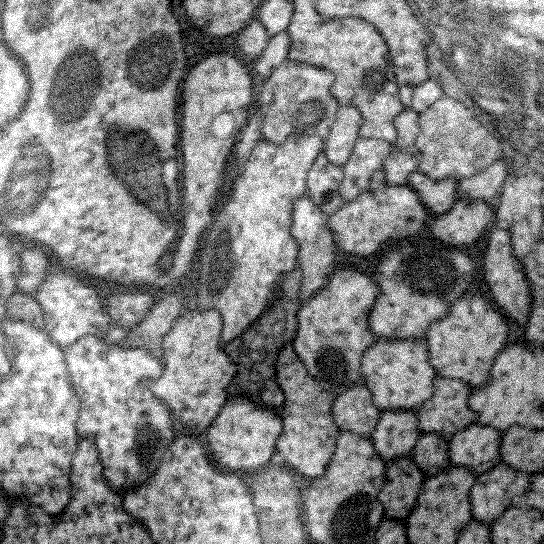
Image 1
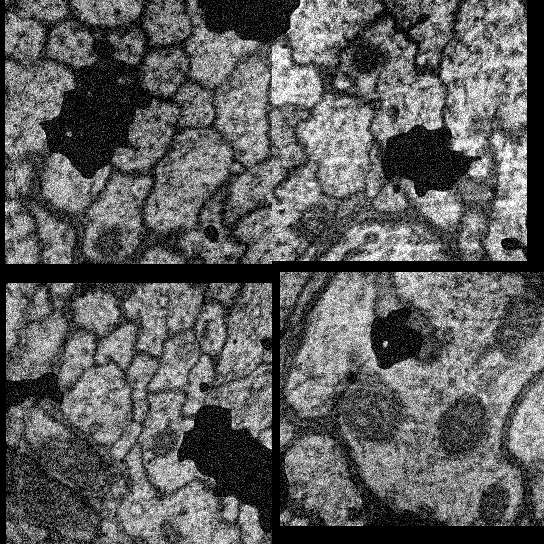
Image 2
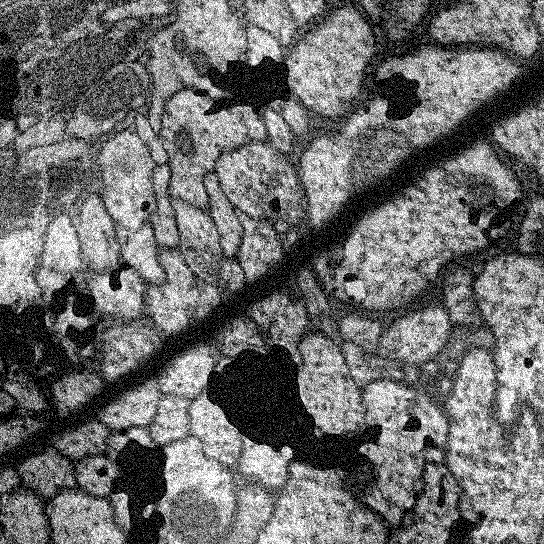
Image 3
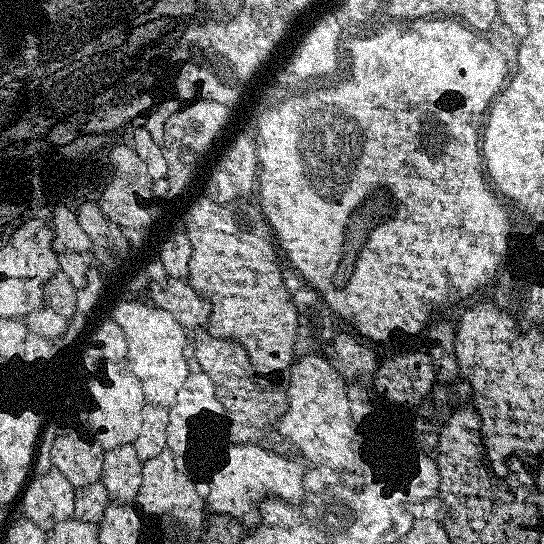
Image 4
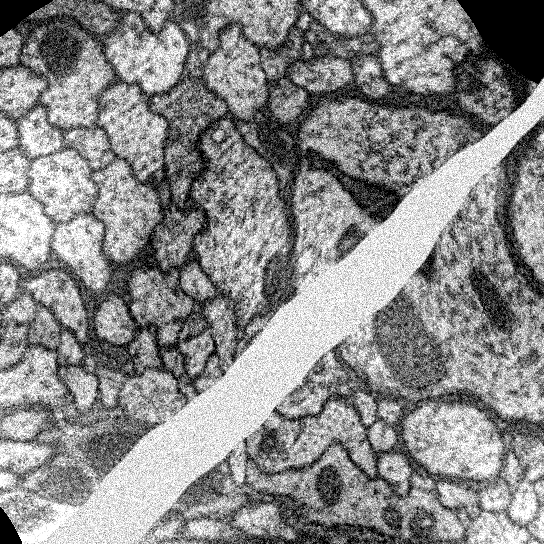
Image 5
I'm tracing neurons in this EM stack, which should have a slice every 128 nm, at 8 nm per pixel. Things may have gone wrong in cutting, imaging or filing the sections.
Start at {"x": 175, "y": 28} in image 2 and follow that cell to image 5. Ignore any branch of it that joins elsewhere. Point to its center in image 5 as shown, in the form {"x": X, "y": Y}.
{"x": 16, "y": 89}

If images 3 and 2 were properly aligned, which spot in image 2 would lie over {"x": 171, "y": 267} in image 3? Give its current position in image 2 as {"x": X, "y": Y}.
{"x": 151, "y": 327}

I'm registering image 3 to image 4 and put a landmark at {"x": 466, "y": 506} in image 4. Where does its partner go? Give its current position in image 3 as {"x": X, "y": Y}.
{"x": 474, "y": 491}

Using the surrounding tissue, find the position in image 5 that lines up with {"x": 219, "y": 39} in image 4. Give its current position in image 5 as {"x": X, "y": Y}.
{"x": 342, "y": 524}

